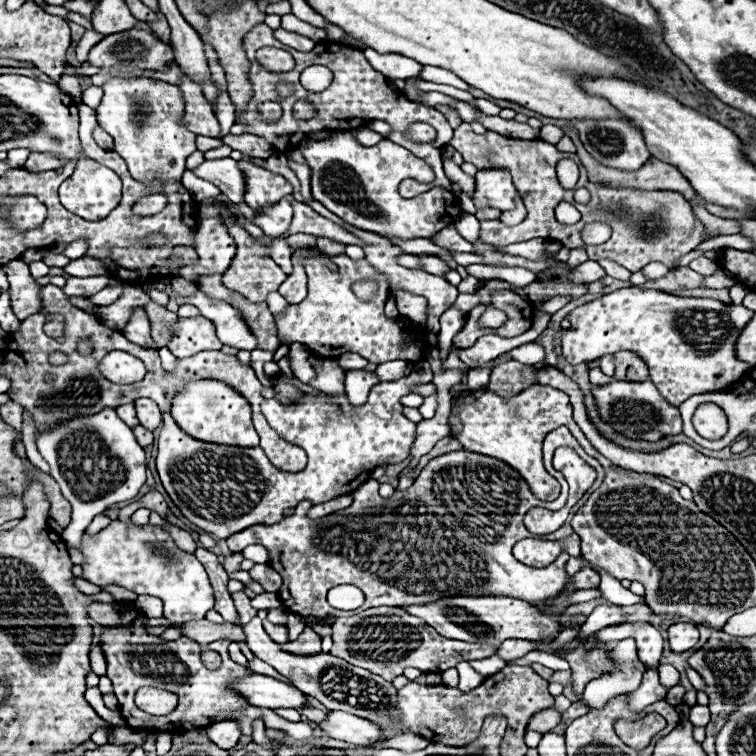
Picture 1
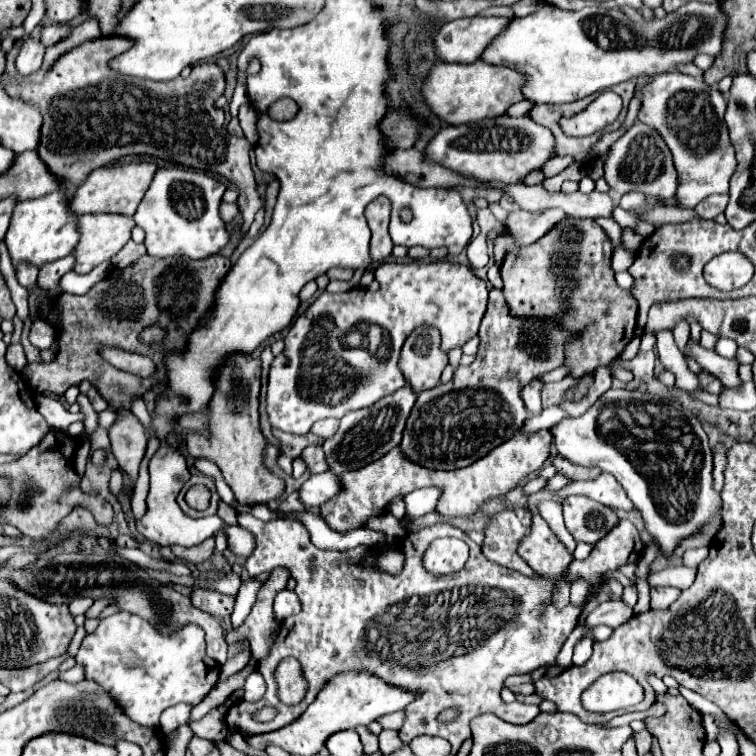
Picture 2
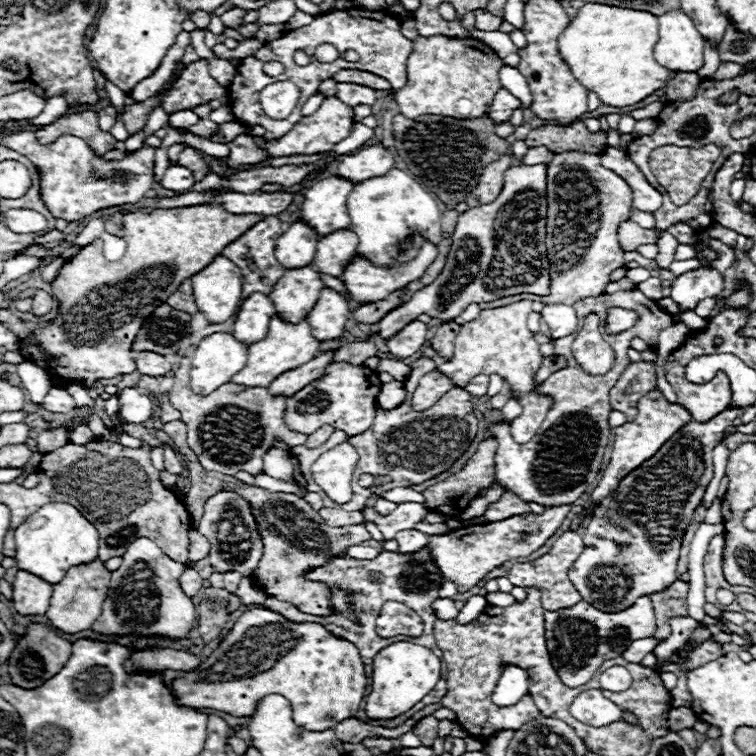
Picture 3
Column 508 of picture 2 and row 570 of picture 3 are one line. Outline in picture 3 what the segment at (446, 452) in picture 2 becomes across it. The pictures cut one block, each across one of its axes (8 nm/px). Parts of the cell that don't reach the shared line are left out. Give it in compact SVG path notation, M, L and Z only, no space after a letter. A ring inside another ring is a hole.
M424 548L416 554L380 552L374 560L356 560L356 558L348 558L348 556L332 558L324 566L308 572L308 578L314 580L314 582L324 582L326 586L330 586L334 614L330 614L330 616L304 614L296 606L282 602L282 600L276 600L276 598L270 598L270 596L266 598L264 606L268 610L282 614L284 618L288 618L292 622L316 622L316 624L322 624L336 638L350 640L360 652L366 676L372 674L372 658L378 654L378 650L382 650L384 646L394 642L394 640L388 640L388 638L380 638L376 634L376 630L372 630L372 628L376 628L374 620L380 614L382 604L386 600L404 602L406 606L416 610L416 614L420 614L420 618L424 622L424 634L418 636L418 638L408 638L408 640L414 642L414 644L430 648L436 656L442 658L442 652L440 652L440 648L436 646L436 640L434 640L436 614L432 610L432 602L438 598L438 588L440 588L444 578L440 574L440 570L436 570L436 566L432 566L432 558L428 556L428 548Z

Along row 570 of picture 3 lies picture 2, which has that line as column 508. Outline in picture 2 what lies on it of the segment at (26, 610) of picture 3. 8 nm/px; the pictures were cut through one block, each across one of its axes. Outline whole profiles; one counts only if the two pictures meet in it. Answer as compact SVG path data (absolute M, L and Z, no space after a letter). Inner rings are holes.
M472 16L446 22L436 36L436 54L442 62L476 62L508 24L510 18L494 16Z

